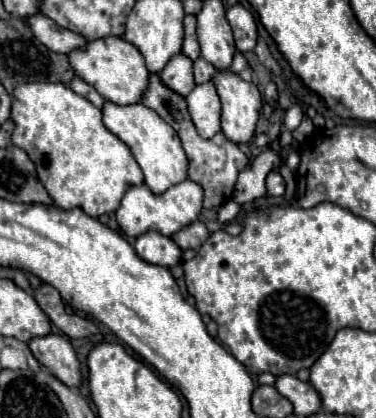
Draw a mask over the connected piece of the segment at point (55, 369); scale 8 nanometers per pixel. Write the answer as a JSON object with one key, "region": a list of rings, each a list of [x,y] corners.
{"region":[[[61,335],[35,337],[29,343],[31,353],[39,363],[43,363],[51,375],[63,381],[67,387],[81,385],[81,367],[69,339]]]}

